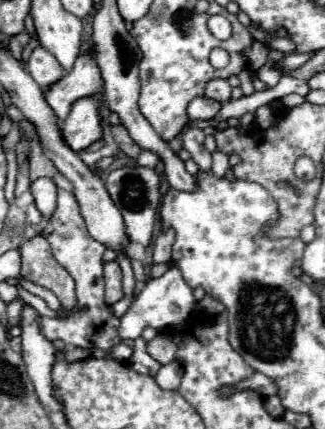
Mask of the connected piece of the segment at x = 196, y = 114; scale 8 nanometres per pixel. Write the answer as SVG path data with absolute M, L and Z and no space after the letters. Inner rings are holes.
M199 96L195 100L189 102L189 108L187 108L187 114L191 118L199 118L199 120L209 120L213 118L217 112L221 110L221 104L217 100L211 100L207 96Z

